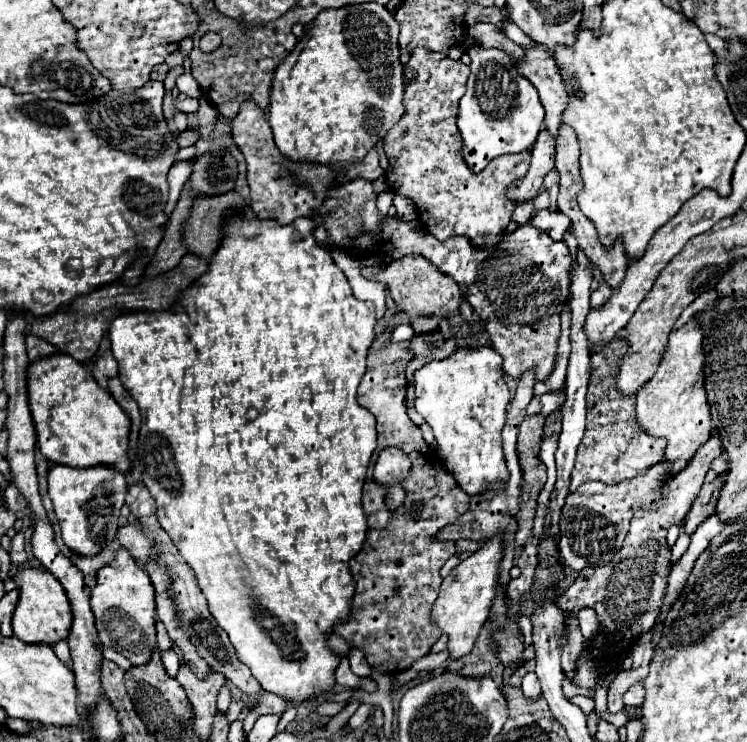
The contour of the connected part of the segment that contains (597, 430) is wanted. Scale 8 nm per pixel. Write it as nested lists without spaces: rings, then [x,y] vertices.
[[[616,340],[616,342],[618,342],[618,348],[612,348],[614,352],[604,356],[604,358],[618,356],[616,362],[608,362],[608,360],[602,364],[598,362],[598,366],[594,366],[590,374],[590,384],[588,384],[588,394],[586,394],[588,424],[586,424],[586,434],[582,438],[582,444],[578,448],[578,458],[572,472],[570,490],[576,490],[582,482],[588,482],[588,480],[618,484],[626,478],[634,478],[636,474],[646,472],[652,464],[658,464],[664,460],[666,442],[660,438],[648,436],[636,422],[636,416],[634,416],[636,398],[632,394],[622,396],[616,390],[616,372],[620,366],[620,358],[624,356],[628,348],[626,340]]]

